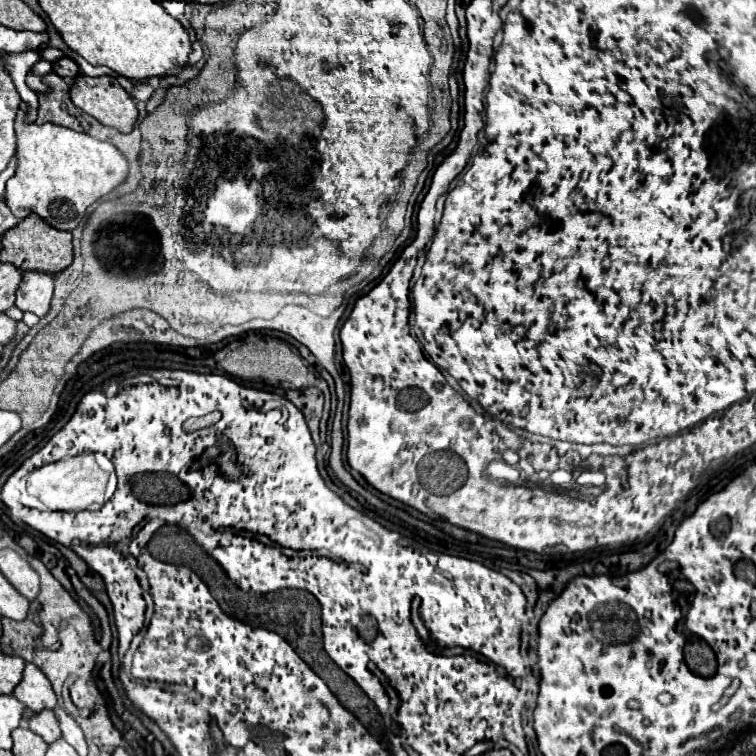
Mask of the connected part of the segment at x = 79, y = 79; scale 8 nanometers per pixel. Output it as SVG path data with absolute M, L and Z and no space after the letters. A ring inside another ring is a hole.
M76 76L70 86L70 100L100 124L120 132L132 132L138 118L138 110L130 94L112 76Z

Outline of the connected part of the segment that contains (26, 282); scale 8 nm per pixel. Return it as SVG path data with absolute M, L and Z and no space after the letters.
M36 270L22 272L20 290L16 290L16 306L20 310L34 312L36 316L44 316L50 308L54 290L52 274L40 274Z

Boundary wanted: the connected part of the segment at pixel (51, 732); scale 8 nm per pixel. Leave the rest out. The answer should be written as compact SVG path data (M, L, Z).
M42 710L40 714L34 714L28 718L28 728L32 732L36 732L38 736L44 738L44 742L54 742L56 738L60 738L60 728L58 728L58 720L54 716L52 710Z

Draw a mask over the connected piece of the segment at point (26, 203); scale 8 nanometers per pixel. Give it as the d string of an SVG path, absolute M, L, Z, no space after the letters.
M20 110L14 122L16 130L16 174L6 182L4 202L16 218L26 218L30 212L58 230L74 230L86 208L100 196L108 194L126 178L128 164L124 156L108 142L100 142L84 132L48 122L26 122Z

